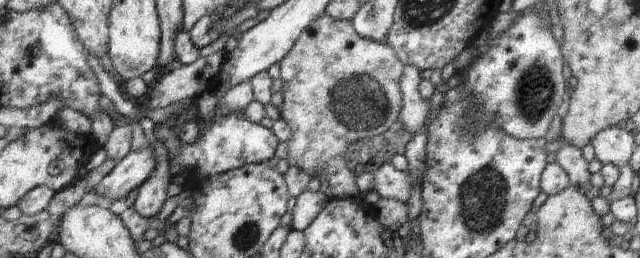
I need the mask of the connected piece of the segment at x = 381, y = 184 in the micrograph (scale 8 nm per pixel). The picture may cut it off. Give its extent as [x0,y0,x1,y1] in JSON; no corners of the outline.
[373,161,413,204]

